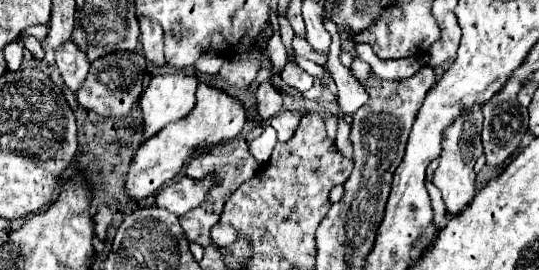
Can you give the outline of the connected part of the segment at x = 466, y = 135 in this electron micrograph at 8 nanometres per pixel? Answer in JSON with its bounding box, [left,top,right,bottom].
[432,107,484,217]

